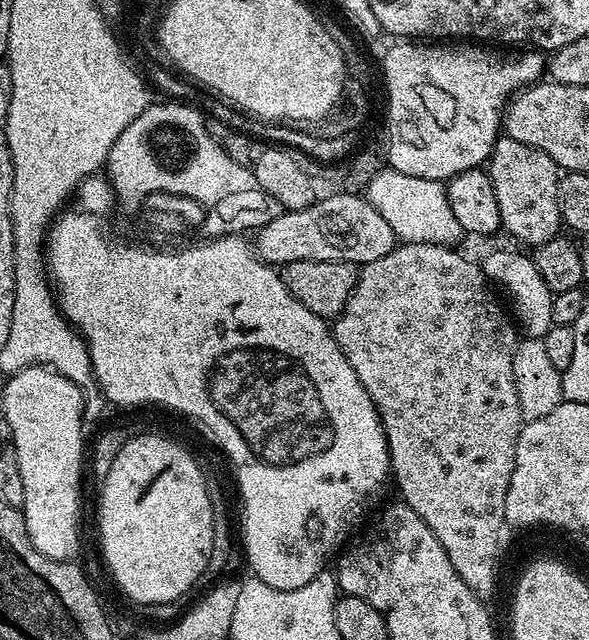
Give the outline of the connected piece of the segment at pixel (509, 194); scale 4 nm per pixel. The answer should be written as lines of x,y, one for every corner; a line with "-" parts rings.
501,138
493,146
487,171
495,190
495,202
499,202
501,226
506,233
509,231
519,243
528,246
551,242
551,238
559,235
563,228
559,214
562,173
550,156
518,140

